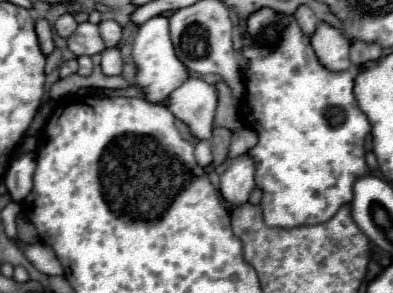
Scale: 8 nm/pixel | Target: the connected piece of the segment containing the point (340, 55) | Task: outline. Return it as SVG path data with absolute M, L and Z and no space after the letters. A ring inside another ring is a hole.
M318 23L318 31L312 35L310 39L314 53L320 61L320 65L324 65L330 71L346 71L350 69L350 45L346 43L346 39L342 39L342 31L326 25L326 23Z

